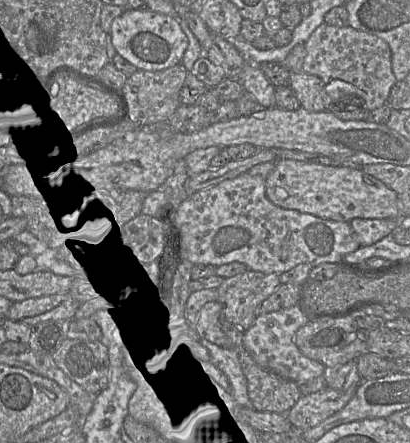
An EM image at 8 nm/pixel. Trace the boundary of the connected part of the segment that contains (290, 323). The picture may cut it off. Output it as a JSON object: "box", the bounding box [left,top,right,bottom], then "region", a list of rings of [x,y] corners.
{"box":[243,305,326,383],"region":[[[297,305],[275,312],[259,313],[252,326],[244,331],[243,347],[261,368],[283,379],[298,383],[320,377],[326,367],[304,356],[295,344],[297,330],[309,321]]]}

